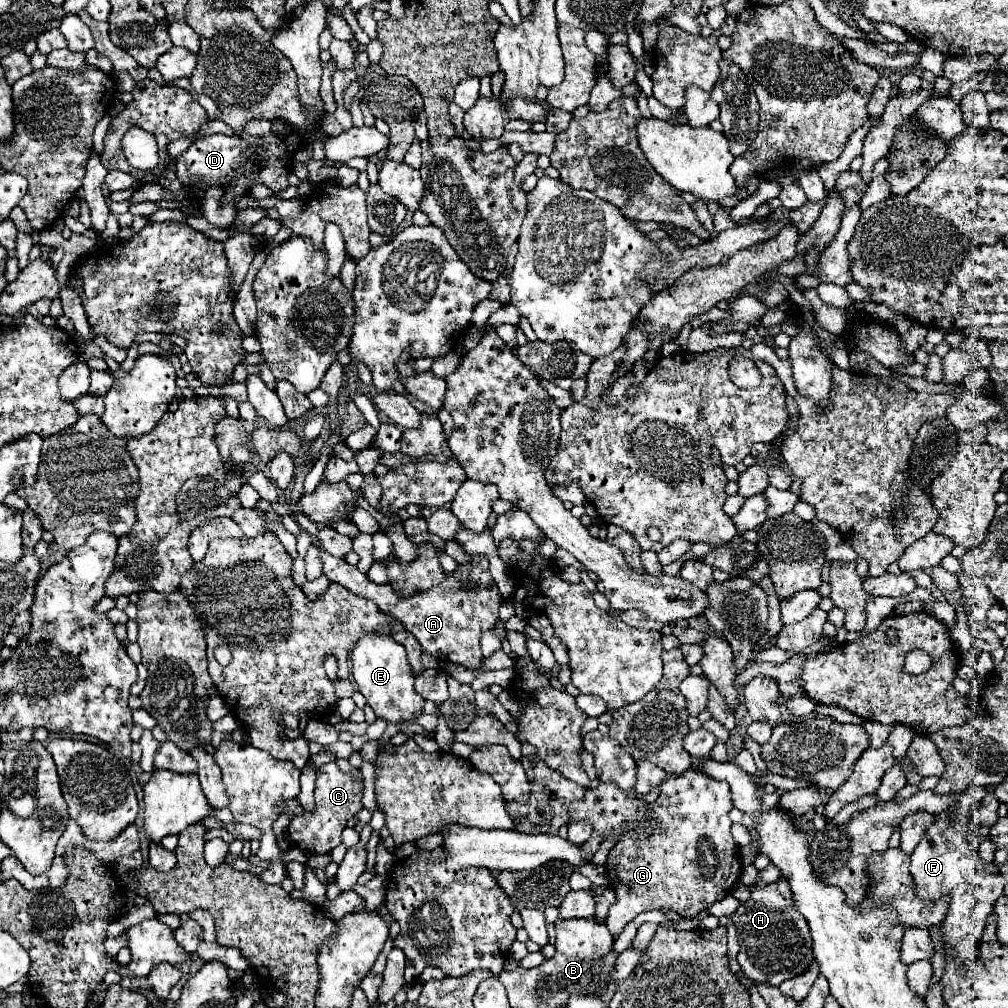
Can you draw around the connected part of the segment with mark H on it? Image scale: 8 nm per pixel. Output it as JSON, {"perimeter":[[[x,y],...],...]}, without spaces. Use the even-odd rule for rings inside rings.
{"perimeter":[[[777,880],[765,886],[753,886],[751,898],[735,910],[733,922],[741,946],[737,962],[741,964],[747,978],[769,986],[779,986],[781,982],[795,978],[811,968],[815,956],[811,950],[809,926],[793,904],[787,880]]]}

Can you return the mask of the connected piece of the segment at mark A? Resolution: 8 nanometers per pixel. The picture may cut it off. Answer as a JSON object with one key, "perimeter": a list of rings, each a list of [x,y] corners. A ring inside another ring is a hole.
{"perimeter":[[[321,548],[321,562],[323,562],[323,574],[331,582],[337,582],[351,590],[353,594],[373,600],[381,612],[391,614],[399,622],[405,624],[407,632],[411,632],[425,654],[443,660],[461,664],[467,670],[479,670],[483,664],[483,654],[479,646],[479,638],[485,630],[491,630],[497,622],[497,610],[503,604],[503,596],[497,588],[497,584],[491,578],[489,572],[489,560],[485,556],[471,556],[467,564],[459,564],[453,572],[445,574],[445,580],[429,590],[417,590],[409,596],[403,596],[395,586],[385,584],[379,586],[371,582],[365,574],[361,574],[355,566],[347,564],[343,558],[331,556]]]}

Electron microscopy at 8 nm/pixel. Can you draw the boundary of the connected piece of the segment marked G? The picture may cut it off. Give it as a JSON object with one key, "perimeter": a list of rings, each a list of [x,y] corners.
{"perimeter":[[[687,770],[679,776],[667,778],[665,784],[661,784],[661,794],[653,802],[653,810],[663,832],[651,836],[645,844],[633,844],[633,840],[625,836],[611,848],[607,858],[609,886],[617,894],[617,904],[611,906],[609,918],[605,922],[613,938],[619,938],[625,924],[641,912],[663,908],[679,912],[681,916],[697,916],[699,912],[709,908],[713,902],[725,898],[733,890],[741,876],[741,862],[737,854],[737,844],[731,836],[731,808],[733,800],[729,786],[725,782],[705,776],[699,770]]]}

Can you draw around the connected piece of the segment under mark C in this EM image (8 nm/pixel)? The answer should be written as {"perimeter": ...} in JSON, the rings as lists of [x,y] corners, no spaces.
{"perimeter":[[[329,762],[317,770],[317,788],[315,788],[315,810],[305,812],[293,820],[293,828],[287,828],[295,848],[307,854],[329,854],[335,846],[341,844],[341,832],[349,818],[363,810],[363,788],[365,782],[355,774],[341,772],[337,764]]]}

